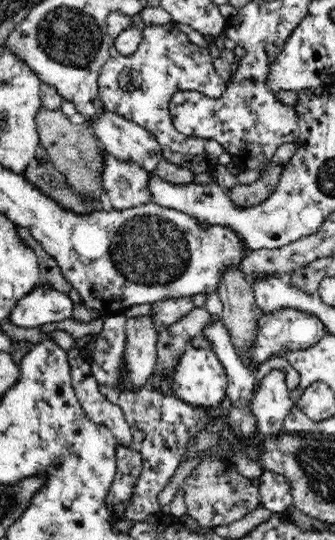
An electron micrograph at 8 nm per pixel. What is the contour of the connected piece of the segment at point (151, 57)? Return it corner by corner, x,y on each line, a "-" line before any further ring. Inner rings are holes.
175,22
145,25
141,33
143,39
132,55
123,56
111,45
111,59
103,65
98,78
98,93
103,106
106,111
113,111
155,135
163,150
162,158
194,174
210,172
224,152
222,145
215,139
179,133
172,123
170,99
175,93
187,91
219,99
228,85
214,69
210,51
191,43

